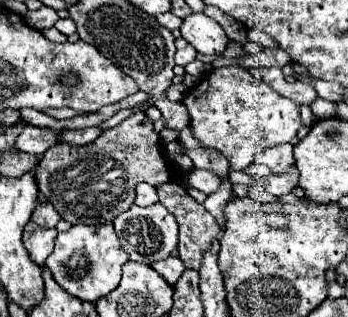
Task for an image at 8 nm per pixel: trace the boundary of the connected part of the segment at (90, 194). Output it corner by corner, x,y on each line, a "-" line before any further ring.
140,112
140,114
128,116
122,124
104,130
100,134
100,138
92,144
74,146
74,144
60,142
56,146
50,146
44,152
44,158
40,160
40,164
36,168
36,180
38,180
40,192
54,204
54,208
62,220
70,222
72,226
76,226
76,224
100,224
102,220
114,222
114,218
118,214
126,212
134,204
136,184
155,181
156,187
172,180
175,174
178,176
180,170
176,170
176,167
169,162
164,154
164,148
162,148
158,134
152,130
152,122

